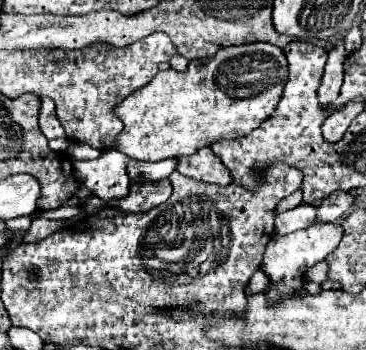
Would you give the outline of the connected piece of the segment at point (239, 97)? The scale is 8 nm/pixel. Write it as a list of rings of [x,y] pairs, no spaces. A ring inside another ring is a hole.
[[[253,42],[243,46],[221,48],[215,56],[205,60],[191,60],[185,72],[177,72],[173,68],[159,72],[147,86],[139,88],[117,106],[115,112],[125,124],[123,132],[117,136],[117,150],[133,160],[159,162],[165,158],[193,154],[199,148],[211,146],[219,140],[241,138],[253,132],[253,128],[259,128],[263,120],[271,116],[273,108],[277,108],[277,100],[281,100],[281,92],[289,76],[287,70],[289,66],[285,52],[279,46]]]

